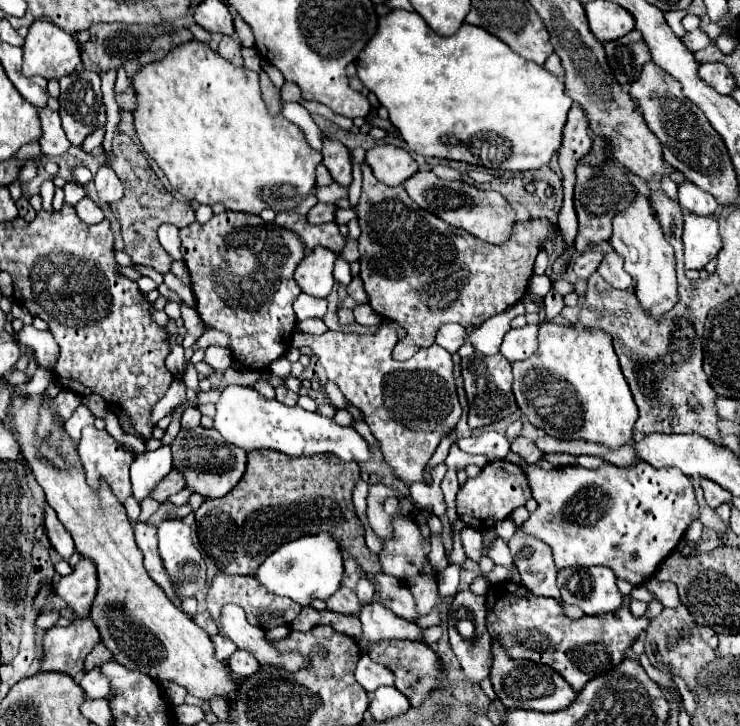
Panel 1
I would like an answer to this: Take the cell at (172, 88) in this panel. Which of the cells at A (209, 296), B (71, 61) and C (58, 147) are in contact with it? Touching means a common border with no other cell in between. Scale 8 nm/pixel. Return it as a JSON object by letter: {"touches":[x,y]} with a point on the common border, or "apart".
{"A":{"touches":[242,211]},"B":"apart","C":"apart"}

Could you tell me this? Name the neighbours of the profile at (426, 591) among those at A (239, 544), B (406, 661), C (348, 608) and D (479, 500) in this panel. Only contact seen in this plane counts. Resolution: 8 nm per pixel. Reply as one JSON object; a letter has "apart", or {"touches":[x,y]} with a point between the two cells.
{"A":{"touches":[380,563]},"B":"apart","C":"apart","D":"apart"}

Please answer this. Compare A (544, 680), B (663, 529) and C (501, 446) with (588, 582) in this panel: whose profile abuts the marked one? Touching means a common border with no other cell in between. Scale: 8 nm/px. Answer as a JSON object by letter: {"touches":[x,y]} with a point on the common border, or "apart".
{"A":"apart","B":{"touches":[591,566]},"C":"apart"}

